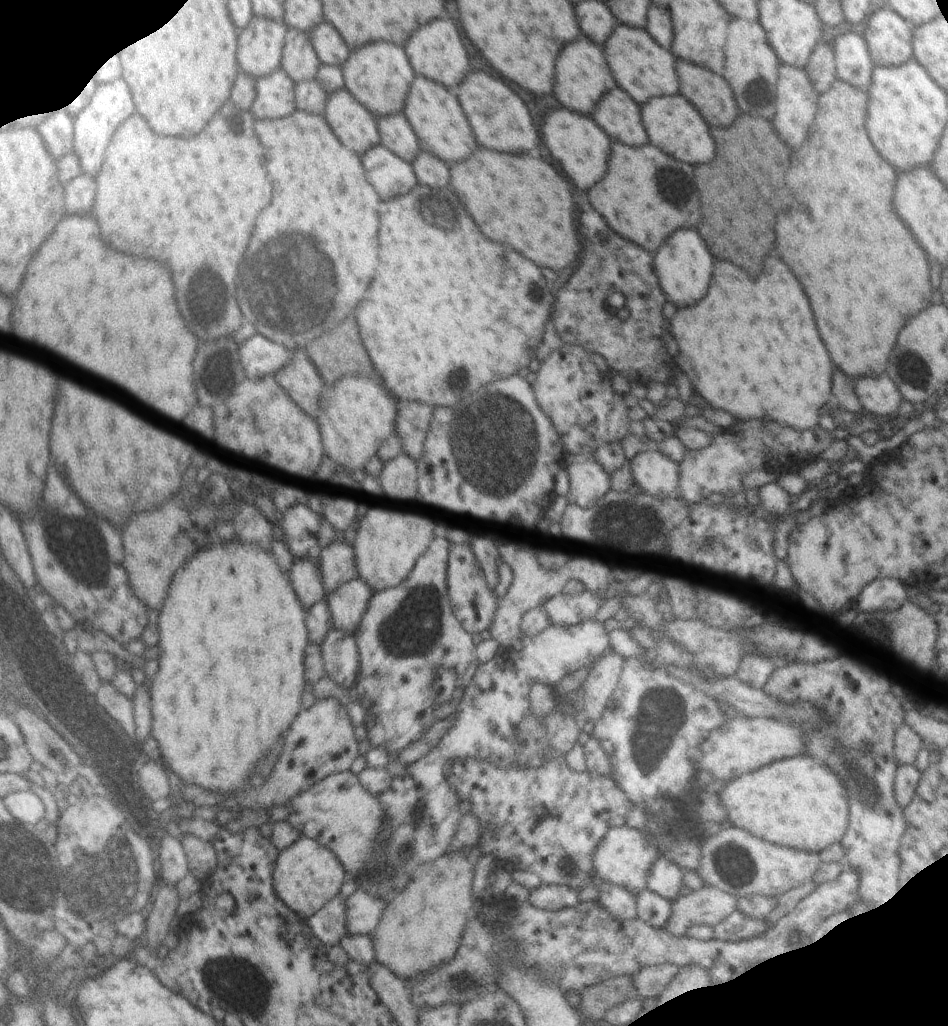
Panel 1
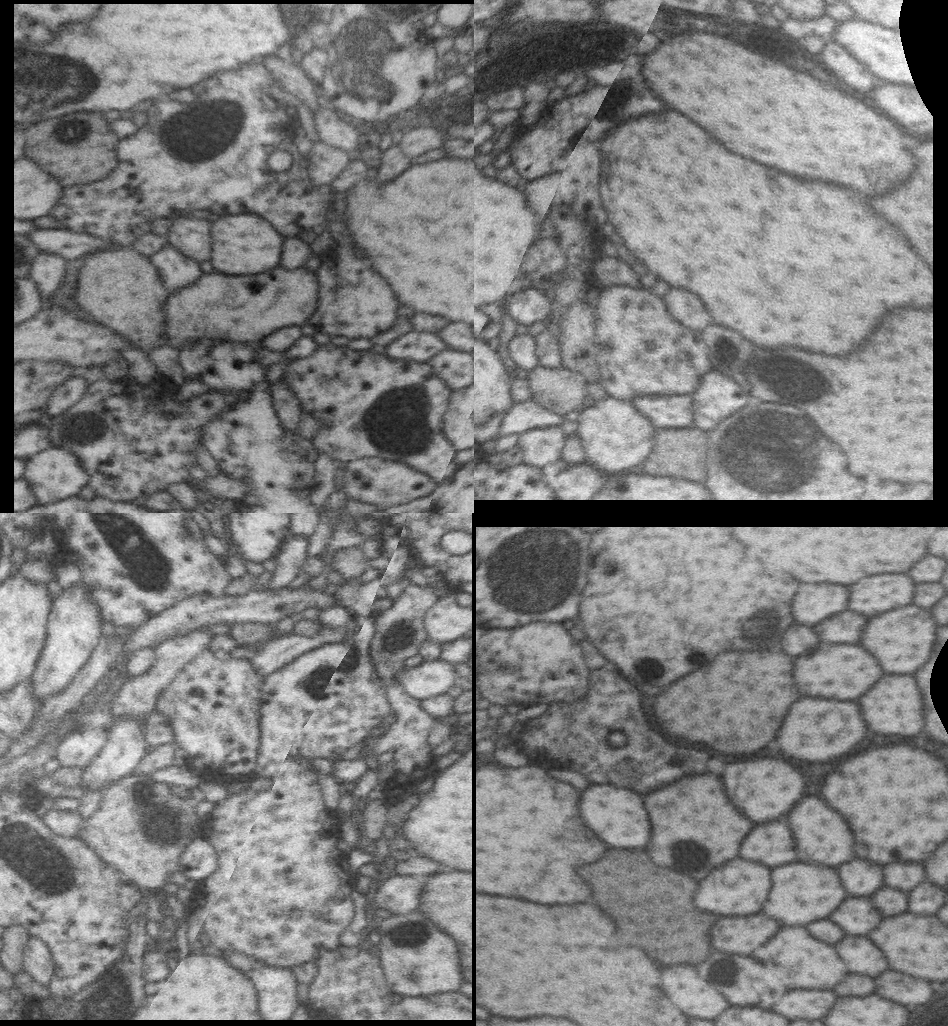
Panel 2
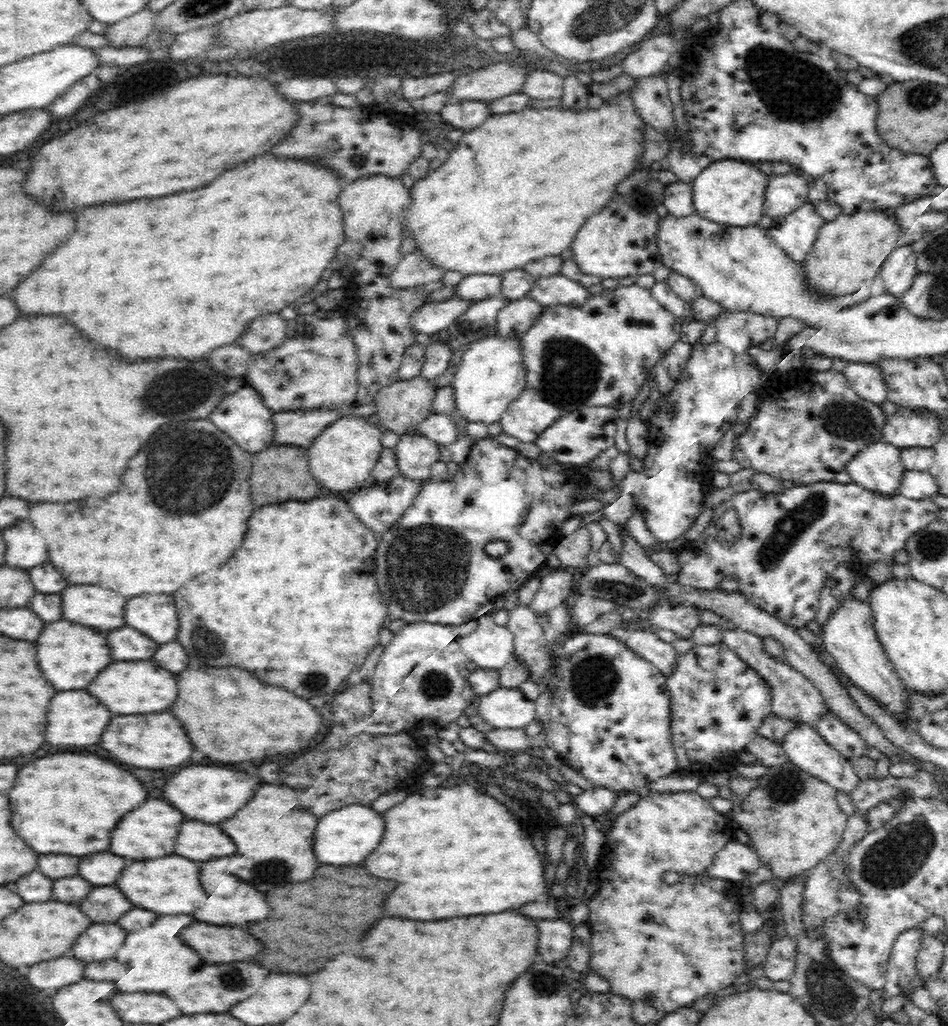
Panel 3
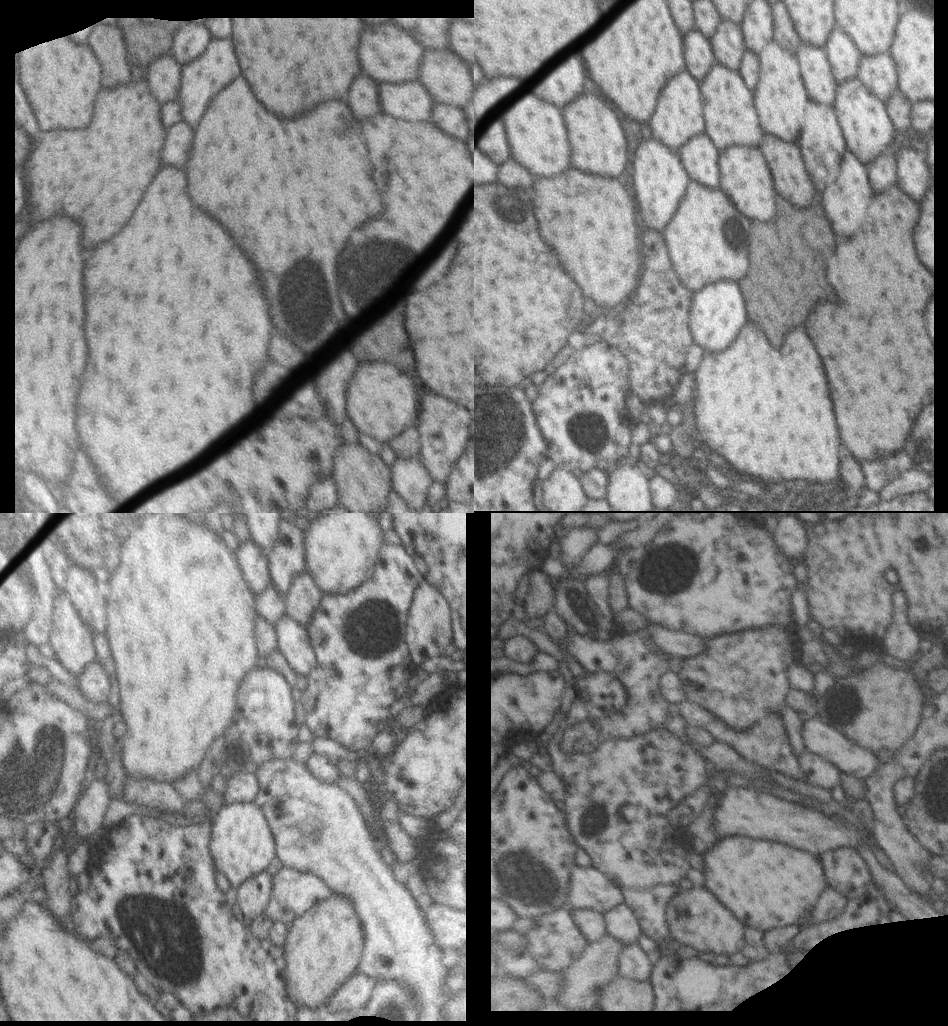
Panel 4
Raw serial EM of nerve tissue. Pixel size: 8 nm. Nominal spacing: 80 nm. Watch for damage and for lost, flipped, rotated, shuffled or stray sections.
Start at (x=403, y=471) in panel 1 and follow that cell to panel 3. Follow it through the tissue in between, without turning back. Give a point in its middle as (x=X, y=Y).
(x=415, y=454)

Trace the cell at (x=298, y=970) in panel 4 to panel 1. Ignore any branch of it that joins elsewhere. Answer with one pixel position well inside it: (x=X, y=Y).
(x=421, y=924)

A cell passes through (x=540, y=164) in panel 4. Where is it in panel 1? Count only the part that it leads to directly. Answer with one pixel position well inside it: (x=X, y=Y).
(x=441, y=127)

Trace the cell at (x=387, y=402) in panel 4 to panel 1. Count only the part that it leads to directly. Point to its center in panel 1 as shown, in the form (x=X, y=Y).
(x=356, y=416)

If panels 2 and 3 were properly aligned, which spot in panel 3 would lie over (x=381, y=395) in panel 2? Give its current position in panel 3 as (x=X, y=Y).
(x=581, y=340)

